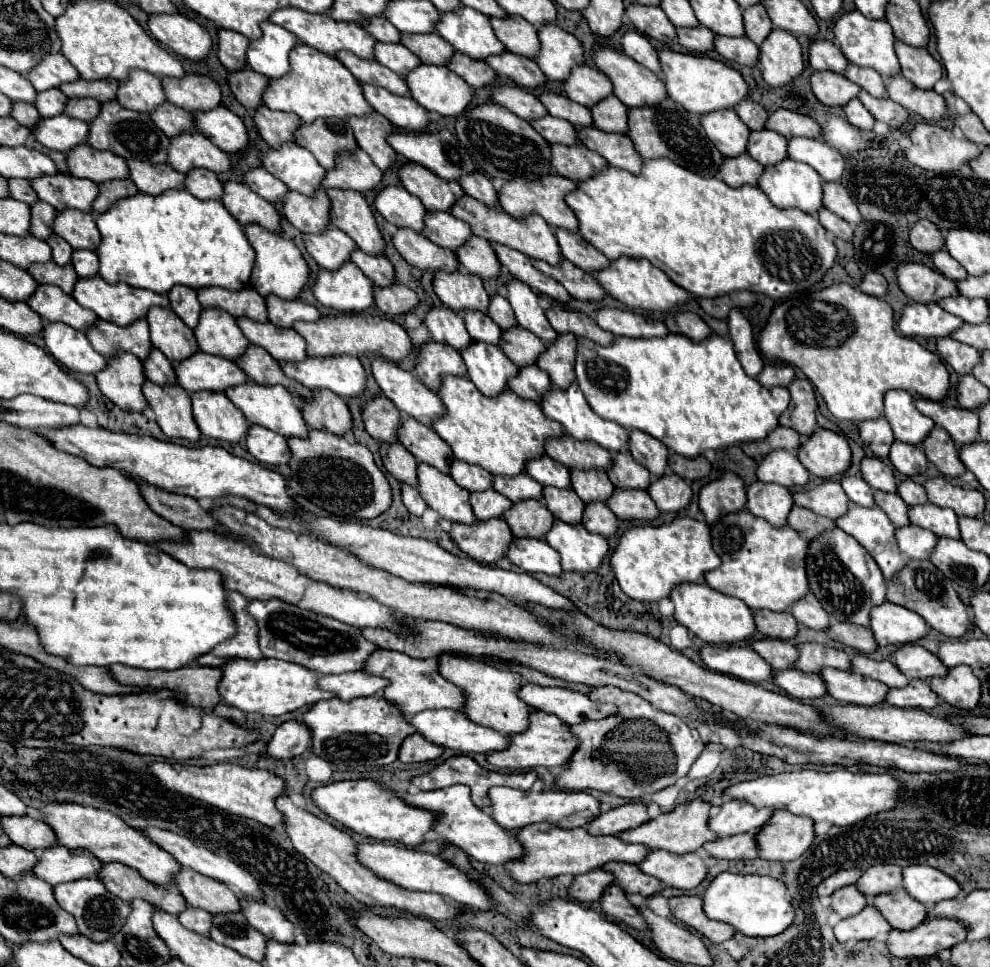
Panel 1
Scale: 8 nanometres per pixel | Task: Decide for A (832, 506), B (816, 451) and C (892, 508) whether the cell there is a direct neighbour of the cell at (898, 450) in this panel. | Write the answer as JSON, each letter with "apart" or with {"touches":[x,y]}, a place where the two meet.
{"A":"apart","B":"apart","C":"apart"}

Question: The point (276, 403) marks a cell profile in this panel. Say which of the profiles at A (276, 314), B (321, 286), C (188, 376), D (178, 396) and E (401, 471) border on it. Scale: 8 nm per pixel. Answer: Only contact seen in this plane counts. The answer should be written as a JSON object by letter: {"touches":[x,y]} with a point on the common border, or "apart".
{"A":"apart","B":"apart","C":{"touches":[236,385]},"D":"apart","E":"apart"}

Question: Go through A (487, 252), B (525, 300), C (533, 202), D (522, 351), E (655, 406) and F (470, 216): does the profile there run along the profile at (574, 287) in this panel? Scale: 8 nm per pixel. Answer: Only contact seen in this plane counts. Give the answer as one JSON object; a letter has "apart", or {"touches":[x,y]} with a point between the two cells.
{"A":"apart","B":"apart","C":"apart","D":"apart","E":"apart","F":{"touches":[547,262]}}

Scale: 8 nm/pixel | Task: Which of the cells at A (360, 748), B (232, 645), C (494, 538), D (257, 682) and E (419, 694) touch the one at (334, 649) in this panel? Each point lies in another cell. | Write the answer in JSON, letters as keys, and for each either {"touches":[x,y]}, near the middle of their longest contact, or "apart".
{"A":"apart","B":{"touches":[256,628]},"C":"apart","D":{"touches":[293,663]},"E":{"touches":[369,657]}}

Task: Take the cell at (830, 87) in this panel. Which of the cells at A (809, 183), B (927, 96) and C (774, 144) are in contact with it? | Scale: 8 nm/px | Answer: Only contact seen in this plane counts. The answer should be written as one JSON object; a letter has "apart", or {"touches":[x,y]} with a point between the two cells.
{"A":"apart","B":"apart","C":"apart"}

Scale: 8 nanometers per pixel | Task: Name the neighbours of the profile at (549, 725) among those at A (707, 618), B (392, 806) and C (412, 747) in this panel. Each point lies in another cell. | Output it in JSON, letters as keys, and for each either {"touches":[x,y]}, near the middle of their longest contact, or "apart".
{"A":"apart","B":"apart","C":"apart"}

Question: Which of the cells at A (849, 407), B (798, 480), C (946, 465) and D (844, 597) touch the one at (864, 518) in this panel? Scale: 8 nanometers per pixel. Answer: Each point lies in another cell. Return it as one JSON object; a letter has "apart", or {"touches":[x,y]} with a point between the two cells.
{"A":"apart","B":"apart","C":"apart","D":{"touches":[865,549]}}

